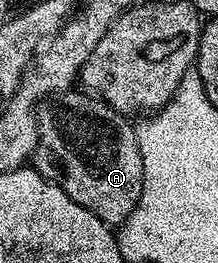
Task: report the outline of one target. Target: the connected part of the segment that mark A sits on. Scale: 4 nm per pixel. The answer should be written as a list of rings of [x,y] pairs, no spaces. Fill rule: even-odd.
[[[78,90],[62,92],[63,119],[58,119],[55,115],[38,116],[39,146],[35,148],[33,166],[45,178],[56,183],[73,201],[77,201],[77,205],[94,213],[102,223],[122,225],[129,217],[129,213],[133,213],[143,188],[143,162],[139,136],[128,116],[114,111],[103,99]]]

